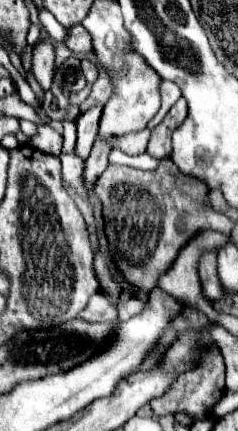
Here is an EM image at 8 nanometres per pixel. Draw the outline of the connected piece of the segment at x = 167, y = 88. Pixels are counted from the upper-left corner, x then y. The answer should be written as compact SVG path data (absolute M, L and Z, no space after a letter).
M163 80L163 82L161 82L161 110L159 110L157 116L149 122L149 128L155 128L155 126L163 120L163 116L167 114L167 110L169 110L179 98L181 98L181 90L179 90L173 82Z

